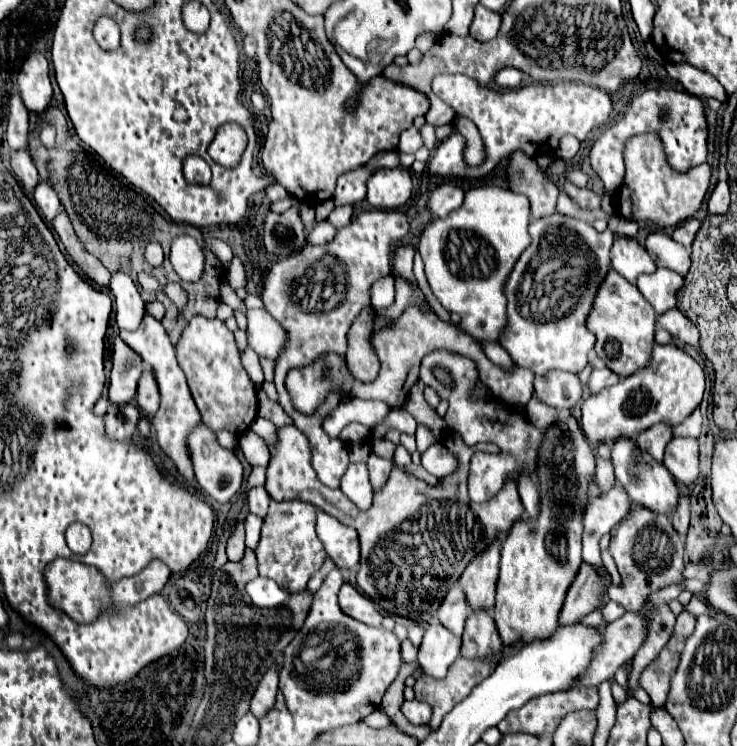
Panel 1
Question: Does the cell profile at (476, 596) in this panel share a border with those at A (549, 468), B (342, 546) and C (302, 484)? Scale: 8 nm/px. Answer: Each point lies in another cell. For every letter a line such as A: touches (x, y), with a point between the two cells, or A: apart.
A: touches (497, 577)
B: apart
C: touches (474, 560)

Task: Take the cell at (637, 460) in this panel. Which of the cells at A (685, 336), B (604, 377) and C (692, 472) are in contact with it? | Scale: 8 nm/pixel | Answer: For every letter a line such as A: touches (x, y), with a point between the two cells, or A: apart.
A: apart
B: apart
C: touches (671, 474)

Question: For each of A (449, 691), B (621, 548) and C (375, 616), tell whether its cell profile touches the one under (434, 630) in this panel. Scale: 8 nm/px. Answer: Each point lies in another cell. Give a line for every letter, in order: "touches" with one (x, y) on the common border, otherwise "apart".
A: touches (435, 677)
B: apart
C: apart

